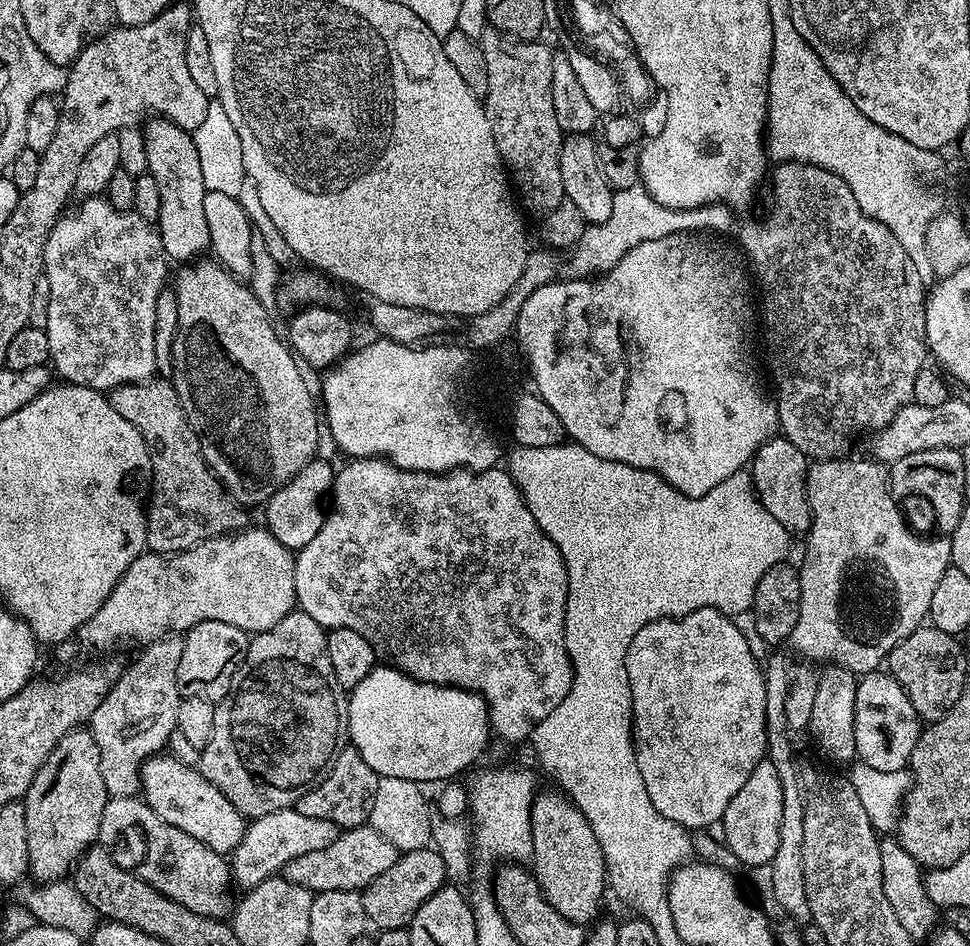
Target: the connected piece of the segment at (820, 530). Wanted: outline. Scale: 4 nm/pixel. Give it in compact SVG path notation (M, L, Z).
M872 458L848 459L809 463L804 477L812 526L806 533L808 553L804 556L804 565L798 568L802 602L790 644L800 652L816 652L820 660L836 652L840 659L837 661L843 662L849 672L867 674L877 671L887 661L890 650L929 619L930 601L952 563L952 541L948 538L923 540L912 532L896 505L899 503L892 494L890 476L883 463Z

